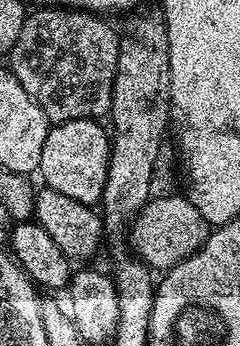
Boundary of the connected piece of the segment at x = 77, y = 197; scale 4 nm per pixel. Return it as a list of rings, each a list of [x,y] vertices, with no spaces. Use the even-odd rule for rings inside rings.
[[[75,120],[49,127],[38,169],[38,176],[44,179],[43,187],[58,190],[58,194],[66,194],[74,202],[93,206],[101,203],[108,181],[108,158],[112,154],[109,129],[102,125],[100,120]]]

